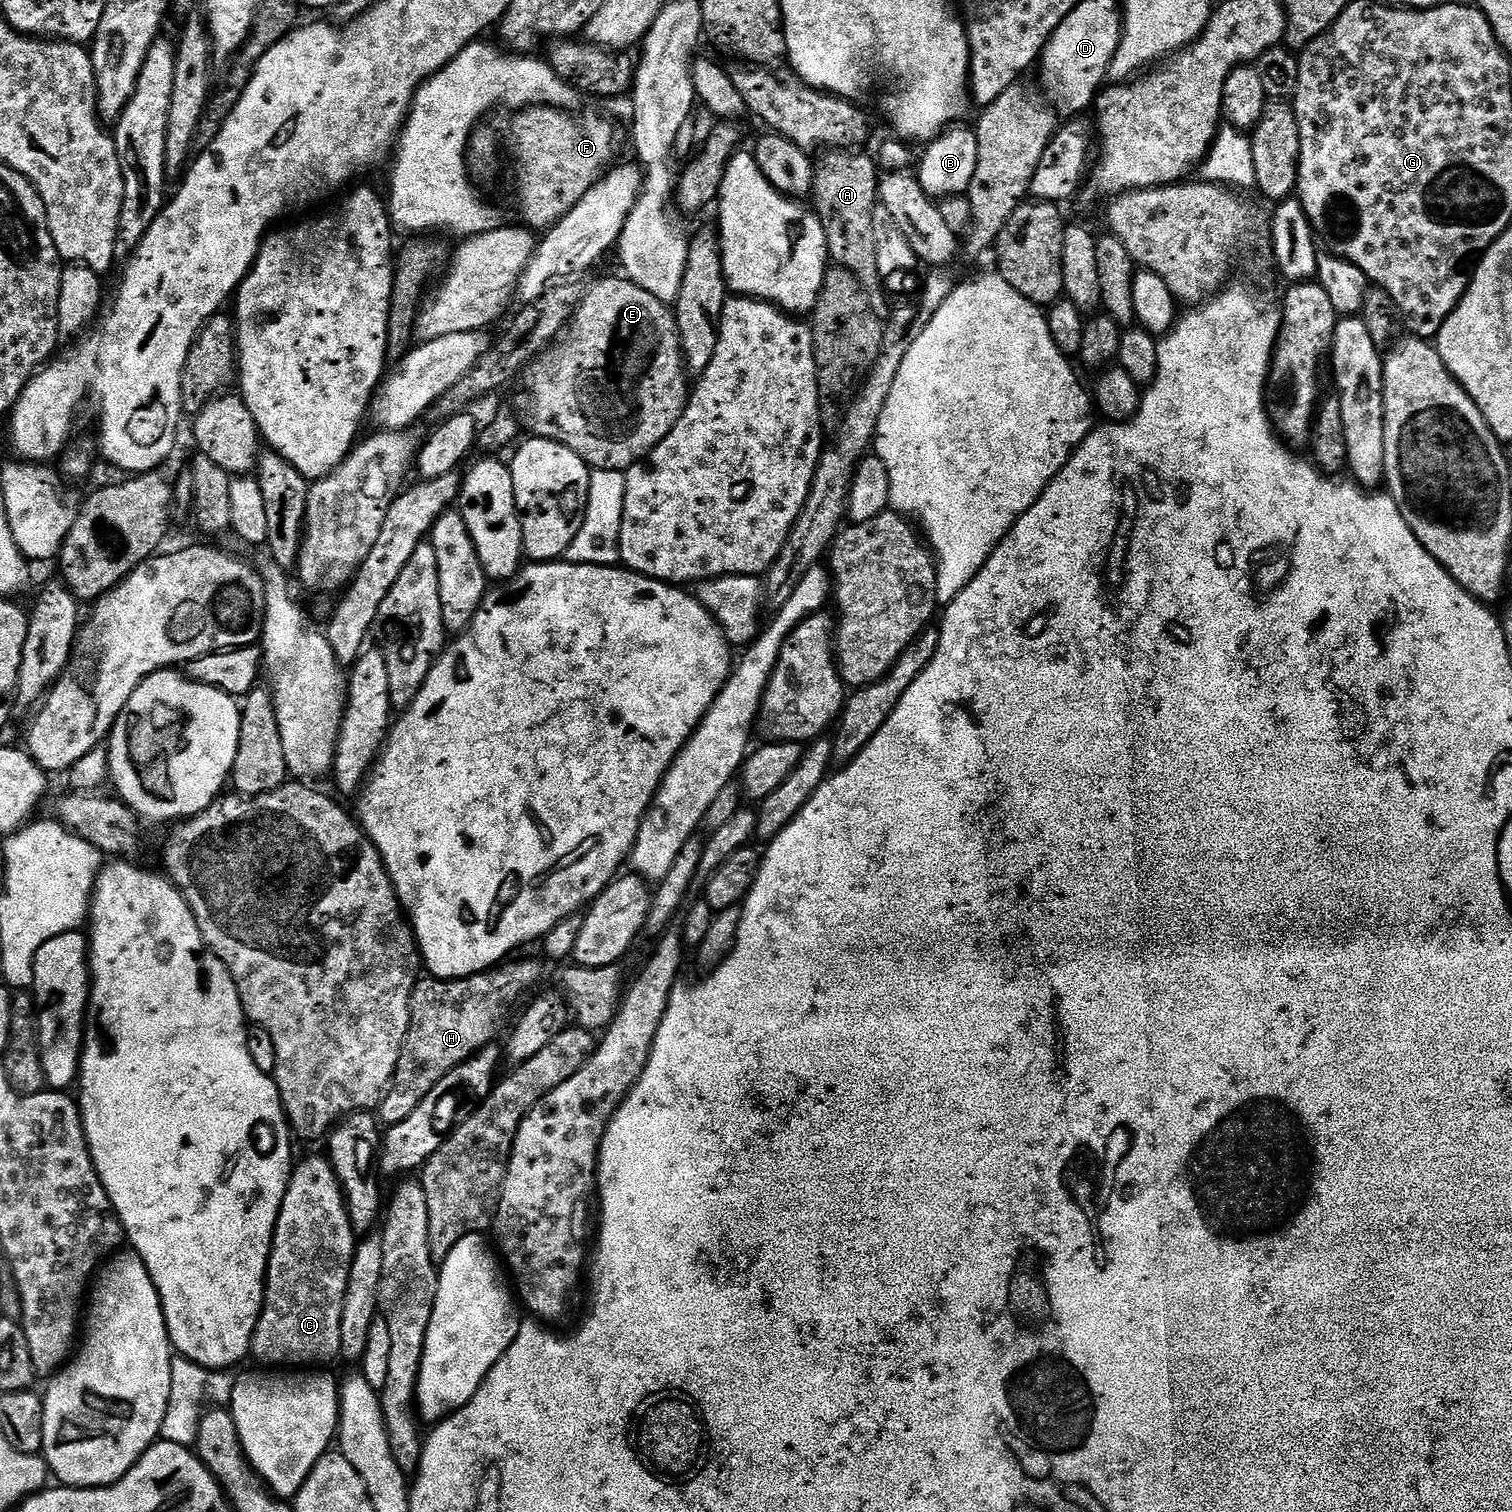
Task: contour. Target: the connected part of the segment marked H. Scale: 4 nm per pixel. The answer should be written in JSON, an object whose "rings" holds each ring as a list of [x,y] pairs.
{"rings":[[[514,959],[461,980],[424,978],[417,983],[412,994],[412,1029],[404,1055],[388,1095],[378,1108],[385,1125],[402,1123],[446,1074],[496,1040],[520,995],[534,987],[544,972],[543,966],[532,960]]]}

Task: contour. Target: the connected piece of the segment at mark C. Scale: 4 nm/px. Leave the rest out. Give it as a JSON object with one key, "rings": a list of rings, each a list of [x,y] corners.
{"rings":[[[308,1156],[304,1161],[297,1163],[292,1170],[292,1181],[288,1184],[286,1198],[282,1202],[282,1210],[278,1214],[276,1233],[272,1239],[272,1256],[268,1260],[268,1282],[266,1295],[264,1297],[264,1308],[260,1311],[260,1320],[256,1323],[256,1332],[252,1335],[253,1357],[265,1360],[268,1366],[300,1366],[303,1360],[332,1360],[341,1355],[342,1346],[342,1314],[344,1310],[344,1299],[350,1282],[350,1270],[354,1262],[358,1233],[352,1227],[352,1218],[348,1215],[348,1202],[346,1193],[342,1187],[342,1181],[331,1161],[331,1159],[320,1156]]]}

